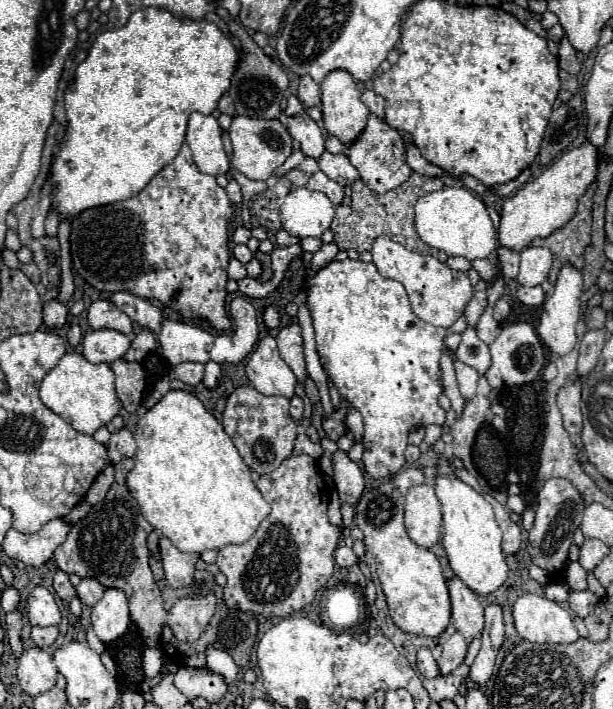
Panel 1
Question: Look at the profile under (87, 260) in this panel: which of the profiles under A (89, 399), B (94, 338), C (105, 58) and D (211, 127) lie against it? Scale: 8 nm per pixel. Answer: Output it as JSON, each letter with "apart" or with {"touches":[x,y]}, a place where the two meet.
{"A":"apart","B":"apart","C":{"touches":[135,194]},"D":{"touches":[196,163]}}

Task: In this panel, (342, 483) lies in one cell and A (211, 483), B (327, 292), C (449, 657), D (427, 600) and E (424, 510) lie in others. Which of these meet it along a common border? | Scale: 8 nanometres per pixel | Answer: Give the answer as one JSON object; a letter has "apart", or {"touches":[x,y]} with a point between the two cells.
{"A":"apart","B":{"touches":[363,470]},"C":"apart","D":{"touches":[360,496]},"E":"apart"}

